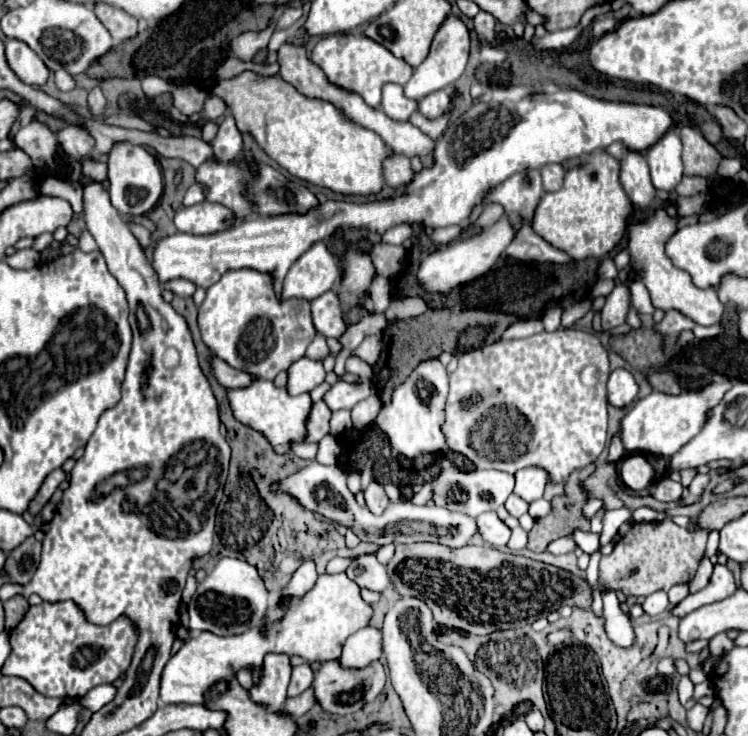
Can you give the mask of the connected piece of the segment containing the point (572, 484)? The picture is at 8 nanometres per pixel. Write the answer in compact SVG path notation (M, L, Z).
M584 468L578 474L574 474L566 482L566 496L554 498L552 506L554 510L546 518L538 518L532 532L528 534L528 548L536 552L544 552L546 544L550 540L566 536L572 528L584 530L584 520L580 518L580 506L586 502L586 494L580 490L580 480L584 480L592 468Z

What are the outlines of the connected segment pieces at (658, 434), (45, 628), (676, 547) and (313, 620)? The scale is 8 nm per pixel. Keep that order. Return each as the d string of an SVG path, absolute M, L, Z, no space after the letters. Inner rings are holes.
M728 380L724 382L712 382L696 392L682 392L678 396L652 392L646 398L636 400L620 420L620 440L626 452L640 452L640 454L652 454L652 456L672 456L672 452L678 452L688 440L700 432L706 424L706 412L714 408L724 392L728 392L732 384Z
M42 602L40 606L30 606L24 620L10 632L12 654L4 662L2 674L28 680L40 694L50 696L50 698L66 698L66 696L82 698L94 686L112 684L126 672L132 660L136 640L138 636L126 618L120 618L108 626L96 626L96 624L90 624L80 612L80 608L76 608L76 604L72 602L64 602L64 604Z
M672 520L662 524L634 524L632 530L616 542L610 556L602 556L598 570L598 586L608 590L622 590L626 596L650 596L658 590L670 590L674 584L690 582L704 556L710 530L698 528L696 532L676 526Z
M320 574L316 584L300 598L294 608L288 608L284 616L276 620L266 620L260 626L238 634L238 636L216 636L212 632L200 632L198 636L190 636L180 650L170 656L166 662L162 676L160 676L160 698L164 704L204 704L206 694L220 682L232 684L236 680L238 670L252 670L262 668L264 656L270 652L288 654L288 656L302 656L308 662L328 662L336 660L342 654L342 646L350 634L364 628L372 616L372 608L362 600L360 586L352 582L346 574Z

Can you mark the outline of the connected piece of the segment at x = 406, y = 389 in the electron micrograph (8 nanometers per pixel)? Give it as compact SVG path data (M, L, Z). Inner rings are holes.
M440 360L422 362L410 374L410 378L394 390L392 402L388 406L382 406L376 418L380 430L386 432L386 436L390 438L390 446L394 454L404 456L406 460L414 460L424 454L448 452L446 436L442 432L446 394L448 394L448 374L446 368L440 364Z

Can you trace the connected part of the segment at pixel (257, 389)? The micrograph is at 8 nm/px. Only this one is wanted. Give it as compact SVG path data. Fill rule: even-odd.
M254 380L246 388L226 390L226 396L228 396L230 408L232 408L232 416L240 424L260 432L270 442L270 446L276 454L286 454L294 442L302 444L306 440L306 436L308 436L306 422L308 422L308 414L312 408L310 394L290 396L286 388L276 388L274 382L270 382L270 380Z

